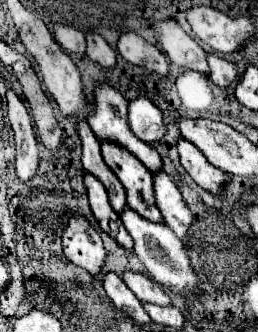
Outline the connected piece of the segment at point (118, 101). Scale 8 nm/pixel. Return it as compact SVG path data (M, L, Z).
M100 84L96 88L94 110L88 114L88 124L98 140L120 144L120 148L126 148L130 154L134 154L150 172L160 172L160 154L130 132L126 120L126 104L128 102L118 90L110 88L108 84Z

